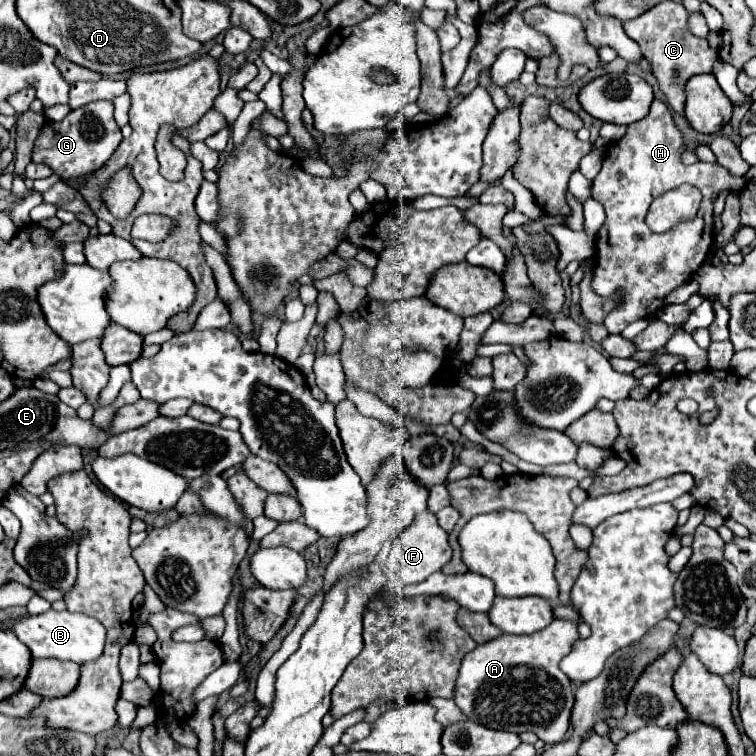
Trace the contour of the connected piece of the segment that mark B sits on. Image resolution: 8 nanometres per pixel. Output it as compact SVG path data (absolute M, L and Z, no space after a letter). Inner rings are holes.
M54 609L40 615L26 615L18 619L12 631L30 649L32 657L56 657L74 663L84 663L100 657L106 639L104 625L94 617L88 617L84 613L70 613L70 611L58 613Z

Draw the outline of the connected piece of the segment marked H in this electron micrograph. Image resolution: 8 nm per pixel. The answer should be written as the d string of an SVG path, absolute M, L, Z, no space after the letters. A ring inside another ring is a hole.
M654 99L650 113L642 121L628 125L628 131L620 141L608 145L602 169L592 181L592 199L602 203L606 209L604 229L608 243L608 247L596 249L592 291L602 297L612 295L618 287L626 291L624 305L614 309L604 319L608 333L622 333L628 323L648 317L662 305L662 299L670 291L692 279L696 269L706 261L714 241L712 203L716 195L722 189L740 191L746 185L744 177L732 177L720 165L684 165L684 151L686 145L682 131L676 127L668 105L660 99ZM682 183L698 187L704 197L696 217L678 223L666 233L650 231L644 223L650 203ZM630 285L634 285L634 297L628 297Z

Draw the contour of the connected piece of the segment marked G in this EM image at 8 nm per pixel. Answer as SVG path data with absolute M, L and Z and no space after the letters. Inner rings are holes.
M92 101L80 109L70 111L62 121L46 123L42 127L32 149L32 163L48 165L64 181L104 165L120 141L122 133L112 117L112 101Z

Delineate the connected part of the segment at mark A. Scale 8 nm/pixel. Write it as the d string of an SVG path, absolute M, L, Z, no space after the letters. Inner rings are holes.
M554 619L548 627L530 633L530 635L500 635L492 641L486 641L464 655L460 673L456 679L454 701L462 709L462 713L490 729L504 729L512 733L532 731L544 743L560 743L570 727L570 711L574 705L572 683L558 669L560 659L570 651L572 643L578 639L578 623L568 619Z

